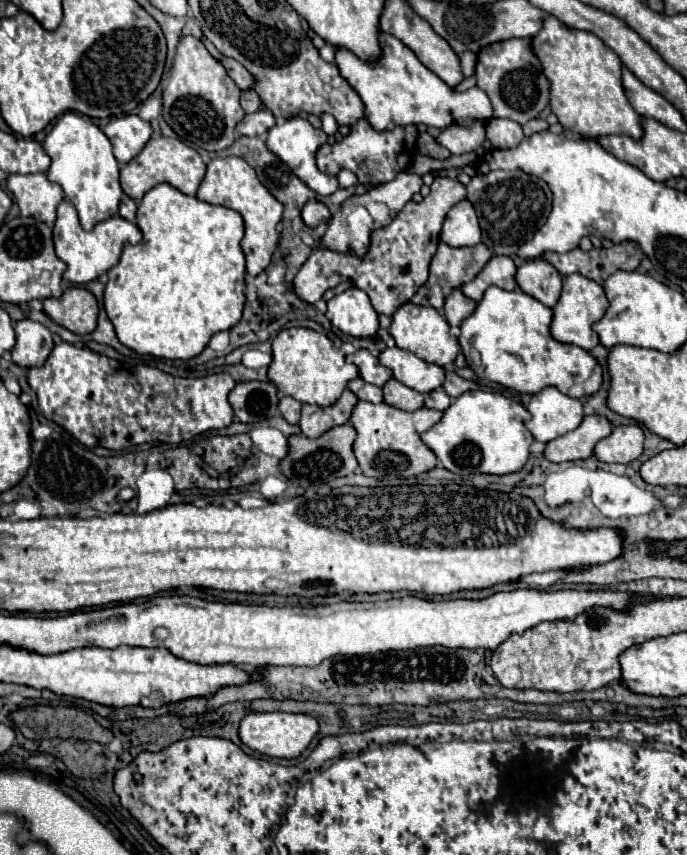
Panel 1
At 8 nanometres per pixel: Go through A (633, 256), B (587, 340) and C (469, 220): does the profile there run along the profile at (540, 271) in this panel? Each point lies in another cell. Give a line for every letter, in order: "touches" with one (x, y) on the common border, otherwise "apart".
A: touches (553, 266)
B: touches (560, 293)
C: apart

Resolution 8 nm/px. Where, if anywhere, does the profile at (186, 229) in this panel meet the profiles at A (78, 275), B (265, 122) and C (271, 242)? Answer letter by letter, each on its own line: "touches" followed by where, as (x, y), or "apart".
A: touches (124, 246)
B: apart
C: touches (242, 221)

